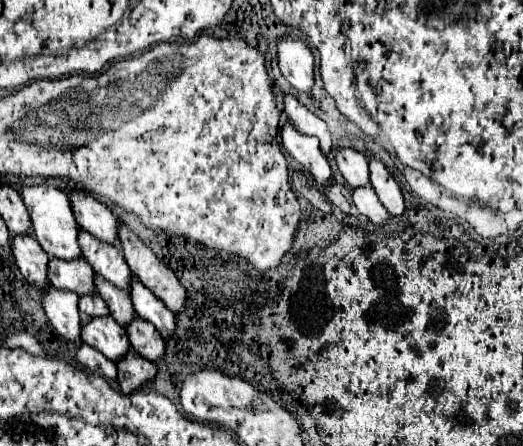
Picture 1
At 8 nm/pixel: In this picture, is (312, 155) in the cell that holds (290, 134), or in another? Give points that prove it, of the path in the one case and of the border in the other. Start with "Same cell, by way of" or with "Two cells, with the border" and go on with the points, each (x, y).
Same cell, by way of (303, 143)

